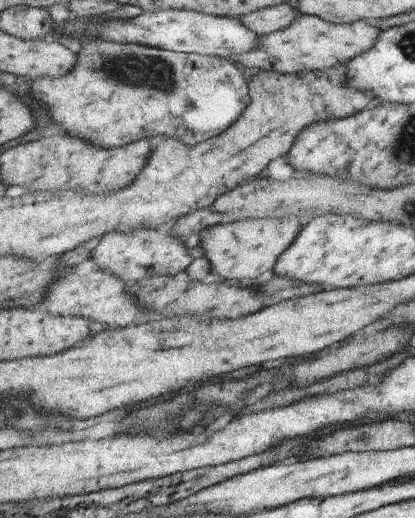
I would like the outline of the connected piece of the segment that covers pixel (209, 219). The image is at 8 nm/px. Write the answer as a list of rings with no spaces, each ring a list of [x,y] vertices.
[[[211,207],[196,210],[190,216],[179,218],[170,230],[170,236],[178,236],[180,242],[184,240],[188,248],[200,248],[200,256],[204,257],[202,252],[202,232],[207,228],[224,224],[224,214],[216,214]]]

